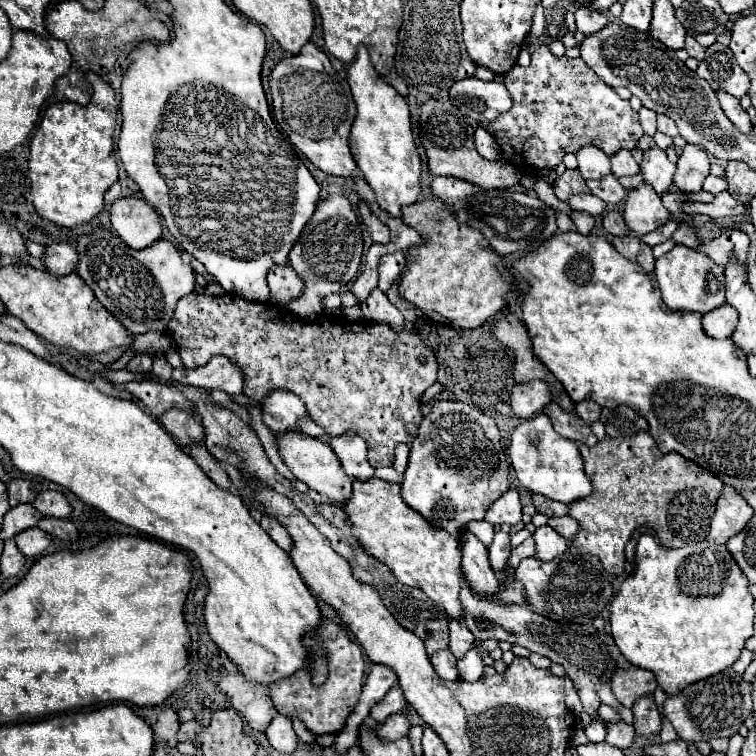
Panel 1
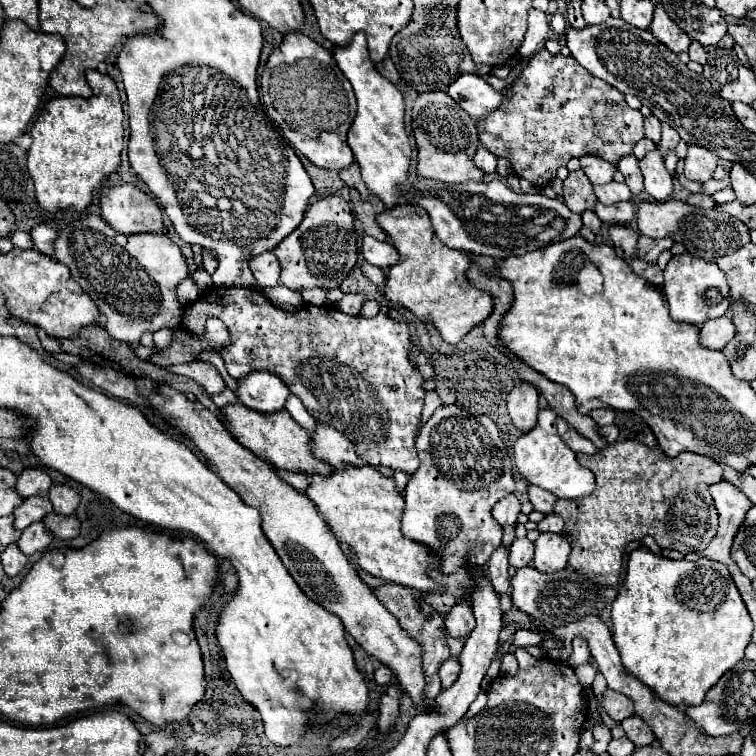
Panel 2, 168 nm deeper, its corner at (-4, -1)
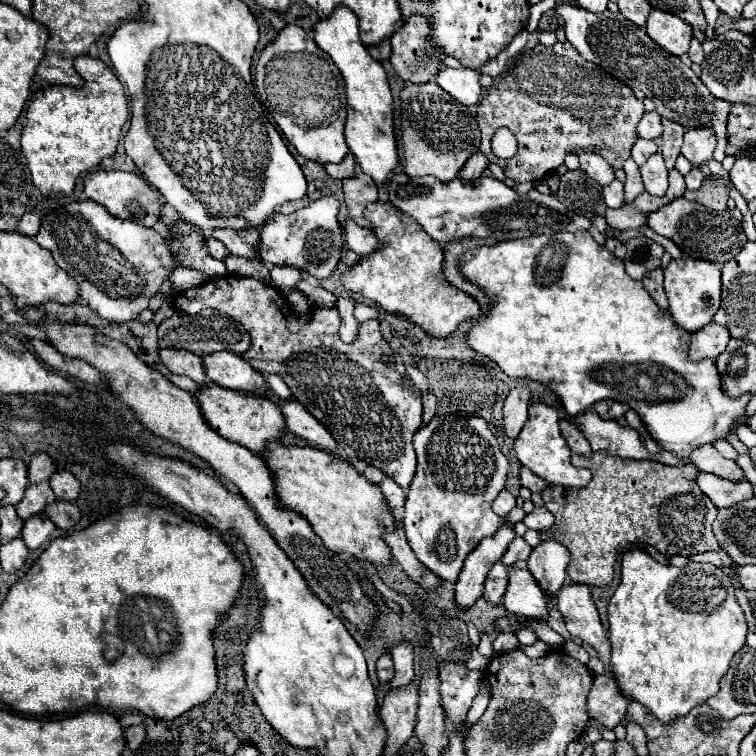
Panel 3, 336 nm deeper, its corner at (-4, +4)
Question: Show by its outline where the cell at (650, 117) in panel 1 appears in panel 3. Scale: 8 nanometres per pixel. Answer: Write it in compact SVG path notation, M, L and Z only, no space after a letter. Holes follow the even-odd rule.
M656 111L654 113L644 113L636 131L638 131L638 137L642 137L642 139L658 139L662 135L660 115Z

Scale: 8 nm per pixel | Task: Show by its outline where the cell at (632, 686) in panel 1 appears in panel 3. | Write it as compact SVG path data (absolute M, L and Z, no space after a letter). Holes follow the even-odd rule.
M596 675L594 685L588 693L586 709L590 713L590 719L598 721L606 729L614 729L626 715L628 701L620 695L618 685L612 677Z

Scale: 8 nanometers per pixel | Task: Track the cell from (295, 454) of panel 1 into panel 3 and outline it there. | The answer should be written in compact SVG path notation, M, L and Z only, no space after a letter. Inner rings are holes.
M200 385L200 389L194 393L198 399L198 405L202 409L202 415L206 423L222 437L240 443L242 447L260 453L268 441L274 441L280 437L280 433L286 431L284 427L284 415L280 407L270 401L268 397L248 397L248 393L232 393L228 389L220 389L220 385Z

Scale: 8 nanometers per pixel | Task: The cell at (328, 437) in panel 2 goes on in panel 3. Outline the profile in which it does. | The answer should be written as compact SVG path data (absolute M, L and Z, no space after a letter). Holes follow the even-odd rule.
M290 399L290 401L278 401L280 409L282 409L282 415L286 419L286 425L288 425L288 431L318 445L318 447L324 447L324 449L336 449L336 441L332 439L332 435L324 429L324 425L320 425L296 399Z

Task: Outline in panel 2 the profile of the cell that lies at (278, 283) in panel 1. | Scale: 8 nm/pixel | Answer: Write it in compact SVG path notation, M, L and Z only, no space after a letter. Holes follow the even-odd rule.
M264 252L250 260L250 268L260 286L276 286L280 278L280 262L276 262L272 252Z

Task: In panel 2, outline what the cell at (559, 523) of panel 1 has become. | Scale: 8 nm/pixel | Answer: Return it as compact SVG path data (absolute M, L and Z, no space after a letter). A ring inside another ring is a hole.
M548 514L540 524L538 524L540 532L556 532L560 534L564 530L564 520L558 514Z

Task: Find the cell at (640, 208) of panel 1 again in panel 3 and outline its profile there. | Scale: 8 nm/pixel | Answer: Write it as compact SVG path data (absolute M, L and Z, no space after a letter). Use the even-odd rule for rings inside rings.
M676 199L670 205L660 207L658 211L648 215L648 227L652 227L658 235L672 239L686 257L696 257L712 263L726 263L746 245L746 235L742 231L742 223L732 217L728 211L712 211L688 199Z

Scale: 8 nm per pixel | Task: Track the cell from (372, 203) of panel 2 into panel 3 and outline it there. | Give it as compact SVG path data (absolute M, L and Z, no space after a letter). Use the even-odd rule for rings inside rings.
M358 169L354 177L348 177L342 181L342 189L344 189L344 201L348 205L350 217L360 227L370 227L370 221L364 217L364 209L368 203L378 199L376 183L372 181L372 177L368 177Z

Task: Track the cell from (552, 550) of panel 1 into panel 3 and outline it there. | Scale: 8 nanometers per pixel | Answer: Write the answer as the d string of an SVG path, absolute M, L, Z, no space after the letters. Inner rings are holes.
M548 539L532 549L528 557L528 571L536 577L536 583L544 589L544 593L554 597L566 579L568 561L568 549L564 549L562 543Z

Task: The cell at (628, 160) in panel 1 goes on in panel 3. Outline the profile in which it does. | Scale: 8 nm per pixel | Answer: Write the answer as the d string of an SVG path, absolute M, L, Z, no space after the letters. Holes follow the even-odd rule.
M628 159L624 163L624 173L626 173L626 181L624 181L624 203L632 203L644 191L642 177L640 177L638 165L632 159Z

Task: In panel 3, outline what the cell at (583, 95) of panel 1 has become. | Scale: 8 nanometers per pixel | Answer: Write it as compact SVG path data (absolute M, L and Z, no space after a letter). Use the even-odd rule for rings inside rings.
M556 41L554 45L536 45L520 53L510 67L510 71L502 77L496 77L488 93L480 99L476 121L482 131L480 151L488 157L488 161L502 167L504 175L512 181L540 181L544 175L554 173L562 163L566 153L584 153L594 151L602 155L614 169L622 169L624 161L630 157L630 149L636 143L636 125L644 115L644 105L634 97L632 89L612 75L600 71L598 65L580 57L580 53L568 43ZM498 127L508 127L518 139L518 153L512 159L500 159L490 149L490 139Z

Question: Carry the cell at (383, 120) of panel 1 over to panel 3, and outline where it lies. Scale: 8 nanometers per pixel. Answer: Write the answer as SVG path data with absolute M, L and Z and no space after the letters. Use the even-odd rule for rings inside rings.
M336 7L334 13L314 25L316 45L332 57L346 85L346 143L360 163L362 171L376 183L384 183L398 165L396 139L392 127L392 91L382 65L370 57L358 35L358 17L348 7Z

